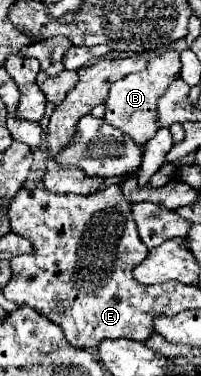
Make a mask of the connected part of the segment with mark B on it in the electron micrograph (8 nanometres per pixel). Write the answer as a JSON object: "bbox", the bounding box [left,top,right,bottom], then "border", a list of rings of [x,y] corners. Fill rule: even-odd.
{"bbox":[105,49,181,143],"border":[[[169,49],[169,51],[163,51],[161,55],[153,57],[145,71],[131,73],[129,77],[123,77],[121,81],[117,81],[111,87],[109,99],[105,103],[105,107],[107,107],[105,119],[111,125],[117,125],[117,129],[131,135],[135,143],[145,143],[159,129],[159,125],[157,125],[157,101],[167,91],[167,87],[179,77],[179,73],[181,73],[181,59],[179,59],[177,51]]]}

